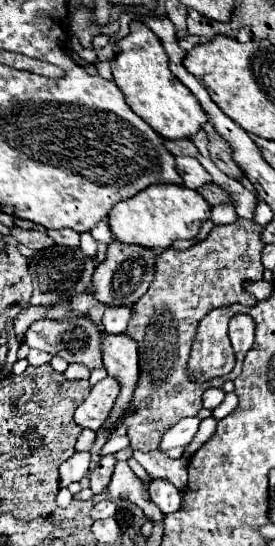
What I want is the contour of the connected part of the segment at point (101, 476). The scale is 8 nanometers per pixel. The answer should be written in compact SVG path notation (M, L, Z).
M108 454L104 458L100 458L98 466L94 470L90 470L90 488L94 494L100 494L104 492L104 486L108 486L110 478L112 478L112 470L114 470L114 464L116 464L116 458L114 454Z

